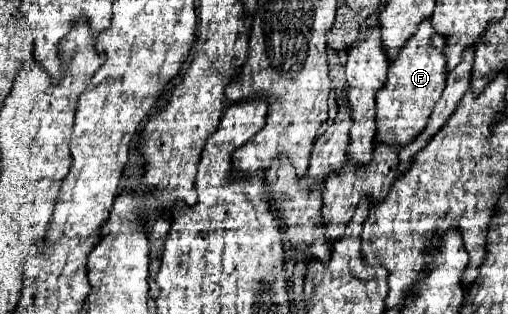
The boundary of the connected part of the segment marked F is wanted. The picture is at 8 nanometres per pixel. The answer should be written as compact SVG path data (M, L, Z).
M429 20L421 22L417 34L401 48L399 58L389 66L389 76L385 88L377 92L377 132L375 142L385 142L385 146L403 146L417 138L429 114L433 112L435 102L441 98L445 88L445 38L435 34Z

